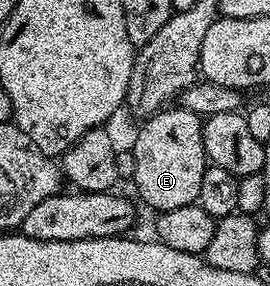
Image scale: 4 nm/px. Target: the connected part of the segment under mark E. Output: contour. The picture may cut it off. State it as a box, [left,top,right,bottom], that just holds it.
[132,107,207,213]

